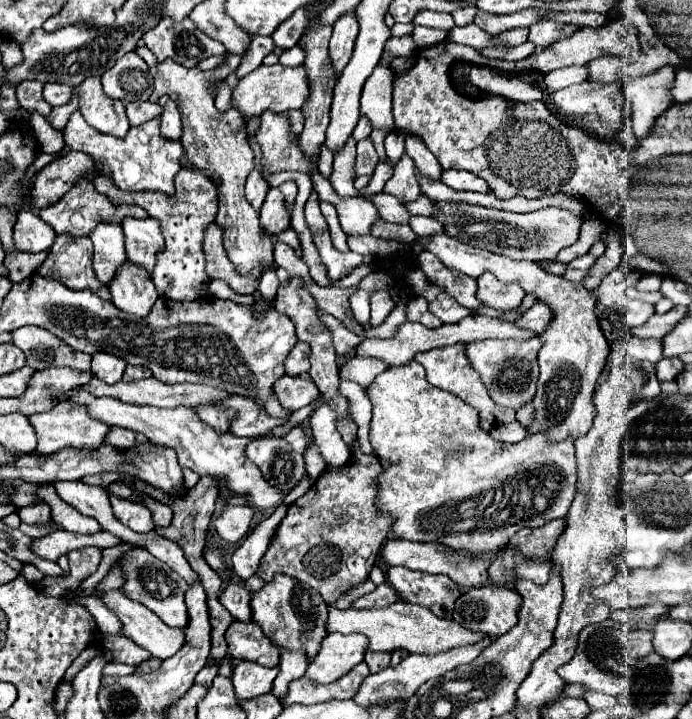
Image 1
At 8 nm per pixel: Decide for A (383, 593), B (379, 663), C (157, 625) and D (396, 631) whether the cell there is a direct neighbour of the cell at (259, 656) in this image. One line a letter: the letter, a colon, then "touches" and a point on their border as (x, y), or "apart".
A: apart
B: apart
C: apart
D: apart

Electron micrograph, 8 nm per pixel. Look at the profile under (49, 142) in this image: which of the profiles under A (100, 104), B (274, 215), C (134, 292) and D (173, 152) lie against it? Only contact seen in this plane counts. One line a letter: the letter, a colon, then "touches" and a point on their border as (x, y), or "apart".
A: apart
B: apart
C: apart
D: touches (63, 140)

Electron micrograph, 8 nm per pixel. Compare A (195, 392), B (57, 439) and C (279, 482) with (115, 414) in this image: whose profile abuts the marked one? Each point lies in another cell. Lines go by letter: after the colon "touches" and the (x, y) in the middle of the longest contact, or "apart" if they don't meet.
A: touches (135, 404)
B: touches (88, 413)
C: touches (260, 469)

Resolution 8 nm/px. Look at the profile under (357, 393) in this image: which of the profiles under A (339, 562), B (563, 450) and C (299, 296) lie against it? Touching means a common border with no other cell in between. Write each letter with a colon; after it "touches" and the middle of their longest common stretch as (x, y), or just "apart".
A: touches (361, 449)
B: touches (370, 421)
C: touches (349, 408)

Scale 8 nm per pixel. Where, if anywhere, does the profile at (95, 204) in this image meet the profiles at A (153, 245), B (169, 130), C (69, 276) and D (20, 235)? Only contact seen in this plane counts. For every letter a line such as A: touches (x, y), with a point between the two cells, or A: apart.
A: touches (134, 217)
B: apart
C: touches (72, 235)
D: touches (46, 223)

